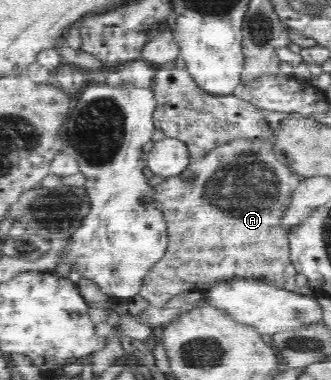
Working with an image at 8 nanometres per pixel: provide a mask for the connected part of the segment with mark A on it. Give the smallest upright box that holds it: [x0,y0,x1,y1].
[138,111,300,308]

